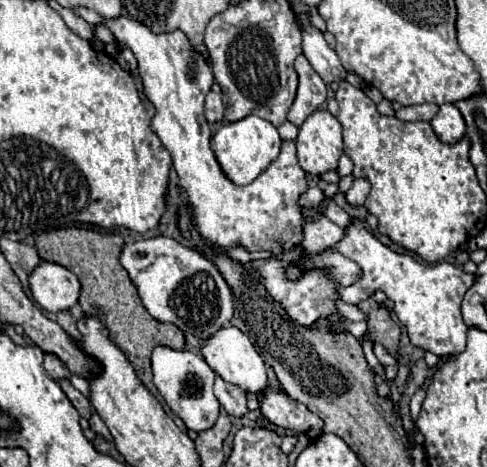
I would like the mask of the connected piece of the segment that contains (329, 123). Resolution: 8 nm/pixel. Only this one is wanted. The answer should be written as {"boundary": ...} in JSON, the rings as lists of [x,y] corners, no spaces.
{"boundary":[[[315,110],[299,128],[297,136],[297,160],[307,174],[321,176],[327,170],[335,170],[339,156],[343,154],[341,124],[329,110]]]}

